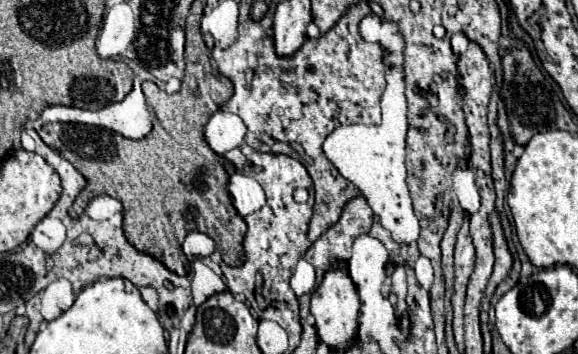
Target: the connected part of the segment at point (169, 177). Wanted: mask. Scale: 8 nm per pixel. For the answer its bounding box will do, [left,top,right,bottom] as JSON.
[40,62,246,276]

